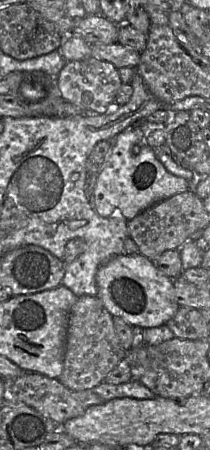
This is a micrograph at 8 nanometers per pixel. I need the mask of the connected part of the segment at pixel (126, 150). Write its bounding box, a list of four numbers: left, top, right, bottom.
[92,127,190,222]

